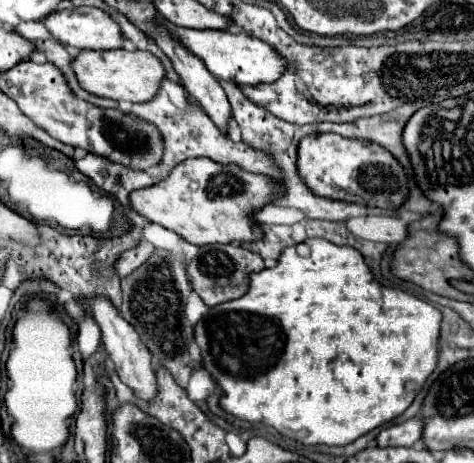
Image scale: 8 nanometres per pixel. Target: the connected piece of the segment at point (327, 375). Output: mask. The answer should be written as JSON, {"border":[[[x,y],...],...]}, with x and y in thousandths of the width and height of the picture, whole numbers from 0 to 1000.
{"border":[[[641,521],[641,529],[646,529],[646,546],[637,546],[633,533],[608,533],[591,546],[582,577],[532,590],[527,620],[511,641],[443,663],[439,676],[414,702],[409,732],[426,758],[426,793],[447,810],[447,819],[468,840],[460,870],[477,892],[523,914],[553,914],[578,922],[591,940],[620,948],[637,961],[734,961],[755,944],[764,944],[768,935],[835,905],[873,866],[873,857],[899,827],[903,810],[920,793],[924,715],[928,715],[932,676],[907,654],[886,650],[882,641],[869,641],[844,624],[806,624],[789,607],[764,551],[743,533],[713,533],[696,521]]]}

